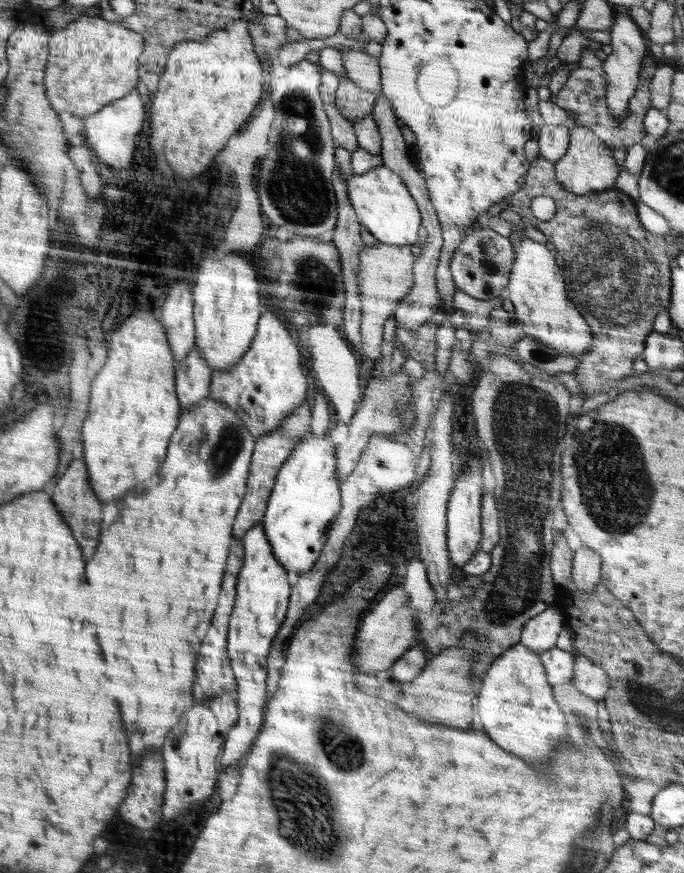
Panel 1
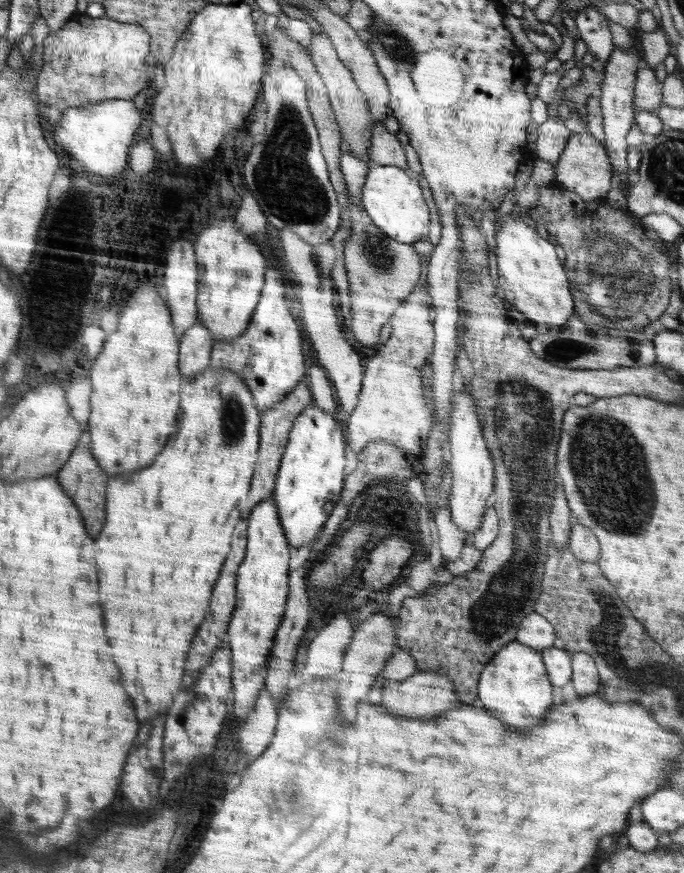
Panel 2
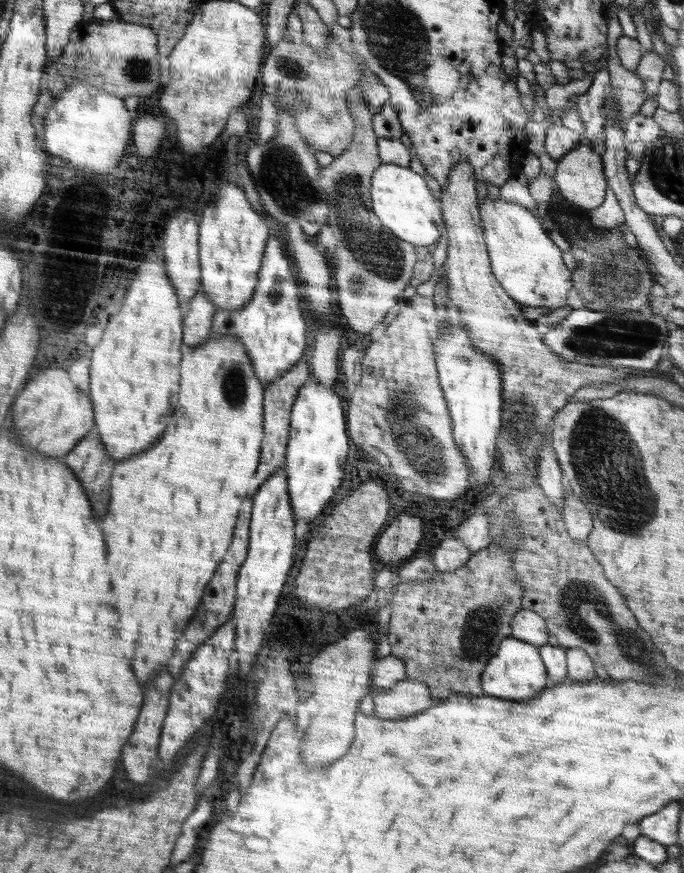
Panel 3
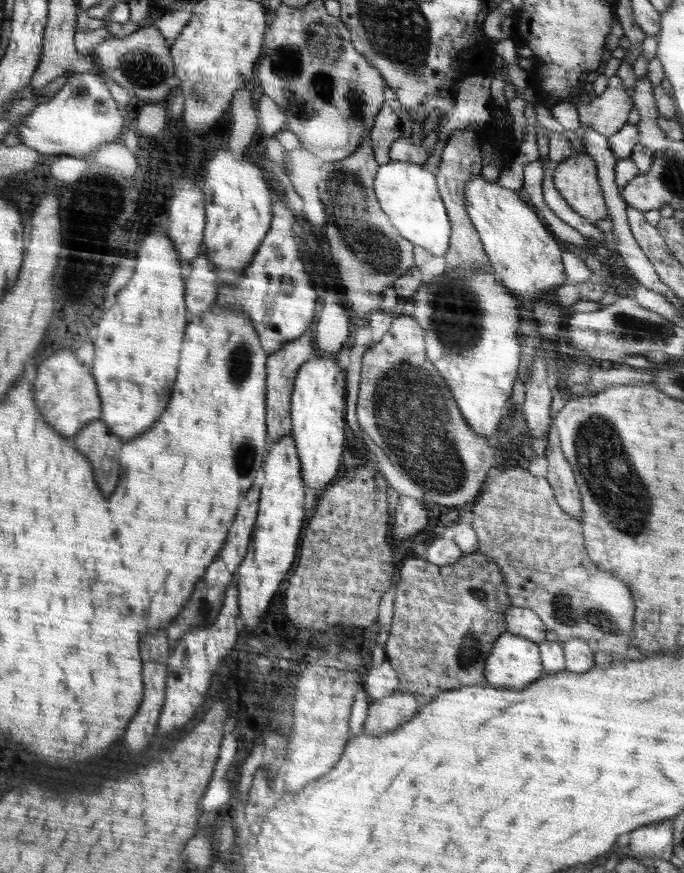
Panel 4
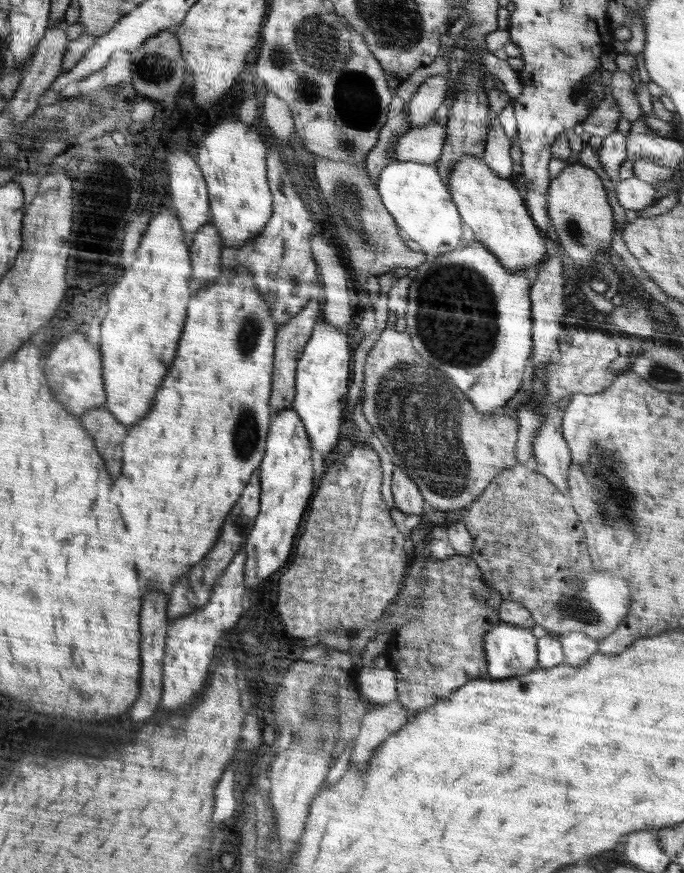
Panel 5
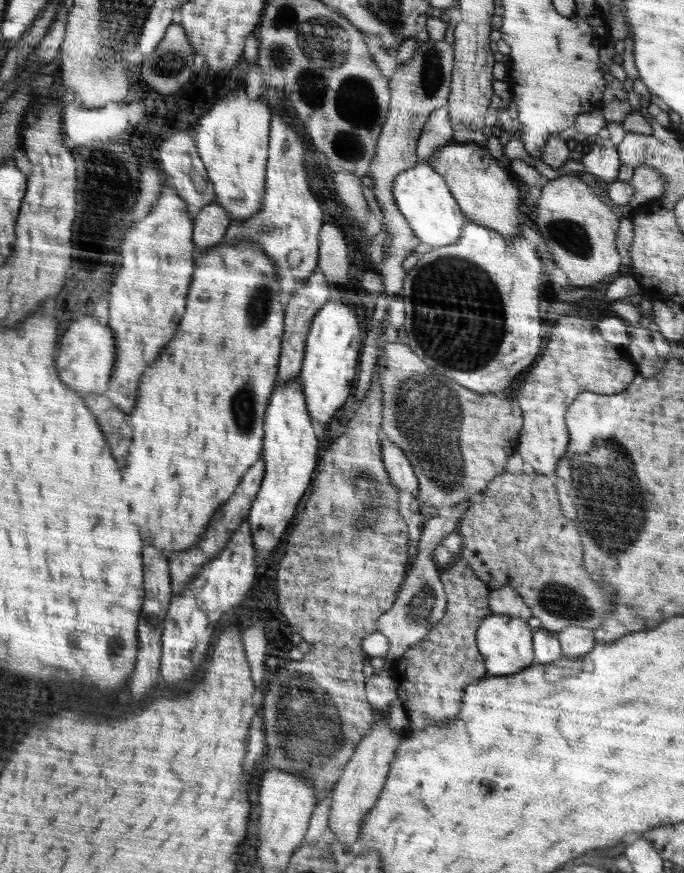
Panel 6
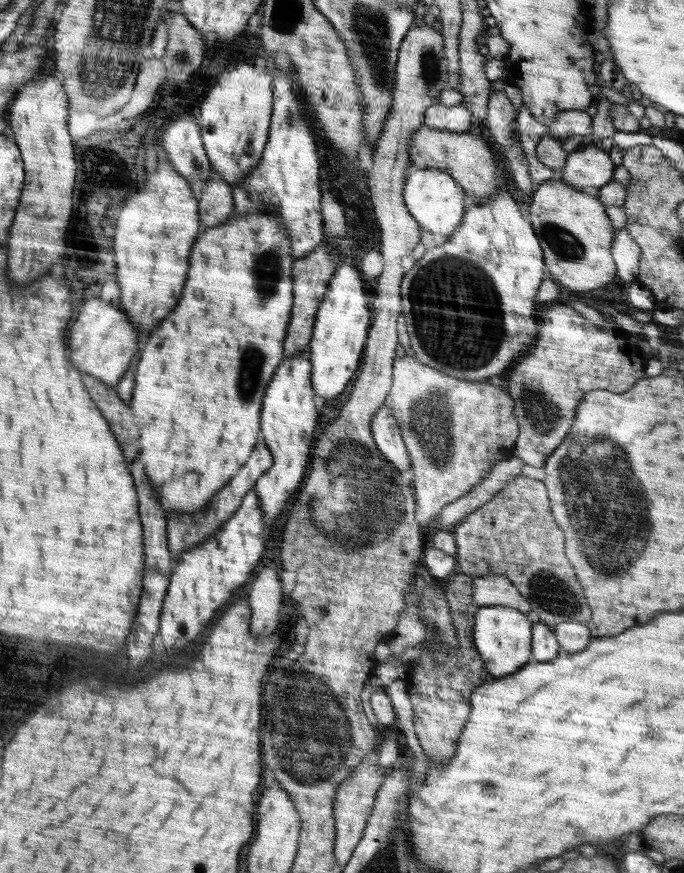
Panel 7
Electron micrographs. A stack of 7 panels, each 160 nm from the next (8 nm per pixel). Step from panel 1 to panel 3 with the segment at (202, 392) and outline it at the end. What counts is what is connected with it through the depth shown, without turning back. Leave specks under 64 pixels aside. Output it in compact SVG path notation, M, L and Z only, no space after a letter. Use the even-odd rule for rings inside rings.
M201 290L196 291L194 298L190 299L185 318L186 347L198 347L204 345L213 328L213 318L216 306L210 302L207 294Z

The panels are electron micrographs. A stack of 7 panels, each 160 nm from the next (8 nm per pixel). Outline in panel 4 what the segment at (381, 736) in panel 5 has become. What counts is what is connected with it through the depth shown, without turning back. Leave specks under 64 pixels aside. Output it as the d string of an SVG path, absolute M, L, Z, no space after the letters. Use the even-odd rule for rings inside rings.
M396 692L371 700L363 730L369 735L381 735L408 722L418 711L418 701L410 693Z

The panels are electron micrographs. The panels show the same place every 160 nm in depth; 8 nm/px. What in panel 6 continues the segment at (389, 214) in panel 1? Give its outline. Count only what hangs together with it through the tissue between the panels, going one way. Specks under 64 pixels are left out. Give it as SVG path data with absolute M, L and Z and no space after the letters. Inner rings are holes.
M417 162L408 170L403 170L394 179L394 203L402 217L408 221L410 229L422 244L433 248L454 244L460 239L461 229L464 226L464 216L460 206L450 192L447 182L428 163Z

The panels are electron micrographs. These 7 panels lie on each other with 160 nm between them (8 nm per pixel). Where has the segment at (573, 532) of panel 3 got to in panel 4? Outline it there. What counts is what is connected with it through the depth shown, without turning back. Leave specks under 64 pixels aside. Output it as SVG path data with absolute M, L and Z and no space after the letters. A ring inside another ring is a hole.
M551 442L544 457L548 461L546 480L553 489L558 506L574 520L581 521L583 499L567 457L557 444Z

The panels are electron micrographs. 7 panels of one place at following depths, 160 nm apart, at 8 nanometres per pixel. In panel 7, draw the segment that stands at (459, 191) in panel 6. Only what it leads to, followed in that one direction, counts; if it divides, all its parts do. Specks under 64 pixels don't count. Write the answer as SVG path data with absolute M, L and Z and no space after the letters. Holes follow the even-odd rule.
M423 124L411 134L409 157L413 170L445 170L474 205L488 201L491 194L503 184L503 177L499 174L497 162L492 157L489 146L481 136L472 135L470 132L436 130Z

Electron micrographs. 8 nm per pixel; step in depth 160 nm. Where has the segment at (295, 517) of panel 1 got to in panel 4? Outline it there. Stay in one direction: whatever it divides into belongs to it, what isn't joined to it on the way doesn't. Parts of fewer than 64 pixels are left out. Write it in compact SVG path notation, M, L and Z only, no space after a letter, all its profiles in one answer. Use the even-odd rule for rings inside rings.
M312 356L297 372L291 394L291 435L293 436L301 464L301 477L305 492L314 492L319 497L327 484L336 480L346 436L344 435L344 401L347 394L345 371L338 366L335 356Z

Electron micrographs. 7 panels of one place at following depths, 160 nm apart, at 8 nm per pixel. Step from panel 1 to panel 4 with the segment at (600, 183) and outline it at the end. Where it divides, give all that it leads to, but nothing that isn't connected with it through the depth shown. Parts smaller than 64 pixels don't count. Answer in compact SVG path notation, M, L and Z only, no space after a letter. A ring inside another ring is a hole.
M573 152L565 161L562 161L553 172L553 181L564 202L576 214L580 214L588 224L596 226L600 220L608 216L595 160L586 152Z

